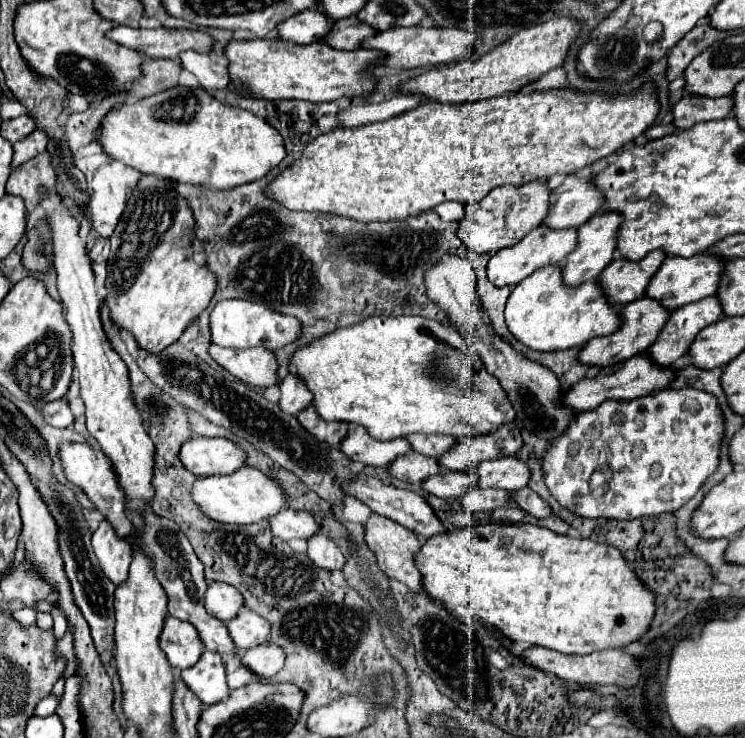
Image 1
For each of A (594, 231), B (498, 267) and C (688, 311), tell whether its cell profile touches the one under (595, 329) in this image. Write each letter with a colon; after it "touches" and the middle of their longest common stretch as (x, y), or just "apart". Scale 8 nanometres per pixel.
A: touches (573, 284)
B: touches (535, 271)
C: apart

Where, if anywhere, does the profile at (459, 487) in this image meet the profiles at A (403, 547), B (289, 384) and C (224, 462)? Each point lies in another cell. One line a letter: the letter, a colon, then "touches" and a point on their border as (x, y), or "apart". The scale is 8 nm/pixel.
A: apart
B: apart
C: apart

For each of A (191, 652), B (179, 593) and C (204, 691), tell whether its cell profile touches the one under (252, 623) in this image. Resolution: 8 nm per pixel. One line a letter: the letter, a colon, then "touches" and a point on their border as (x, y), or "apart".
A: apart
B: touches (231, 638)
C: apart

